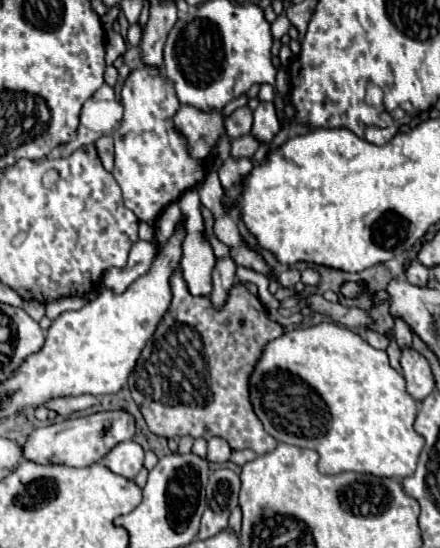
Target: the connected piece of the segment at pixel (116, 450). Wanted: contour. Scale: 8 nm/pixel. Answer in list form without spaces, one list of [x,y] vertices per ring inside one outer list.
[[[123,441],[117,447],[113,447],[101,463],[113,473],[133,481],[143,467],[143,447],[135,441]]]

